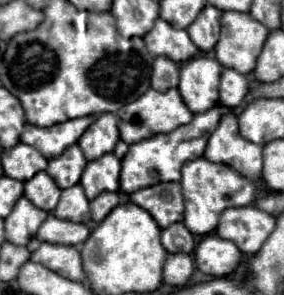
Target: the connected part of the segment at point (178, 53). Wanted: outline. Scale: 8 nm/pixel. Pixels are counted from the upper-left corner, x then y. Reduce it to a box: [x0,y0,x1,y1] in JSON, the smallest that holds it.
[143,19,197,63]

